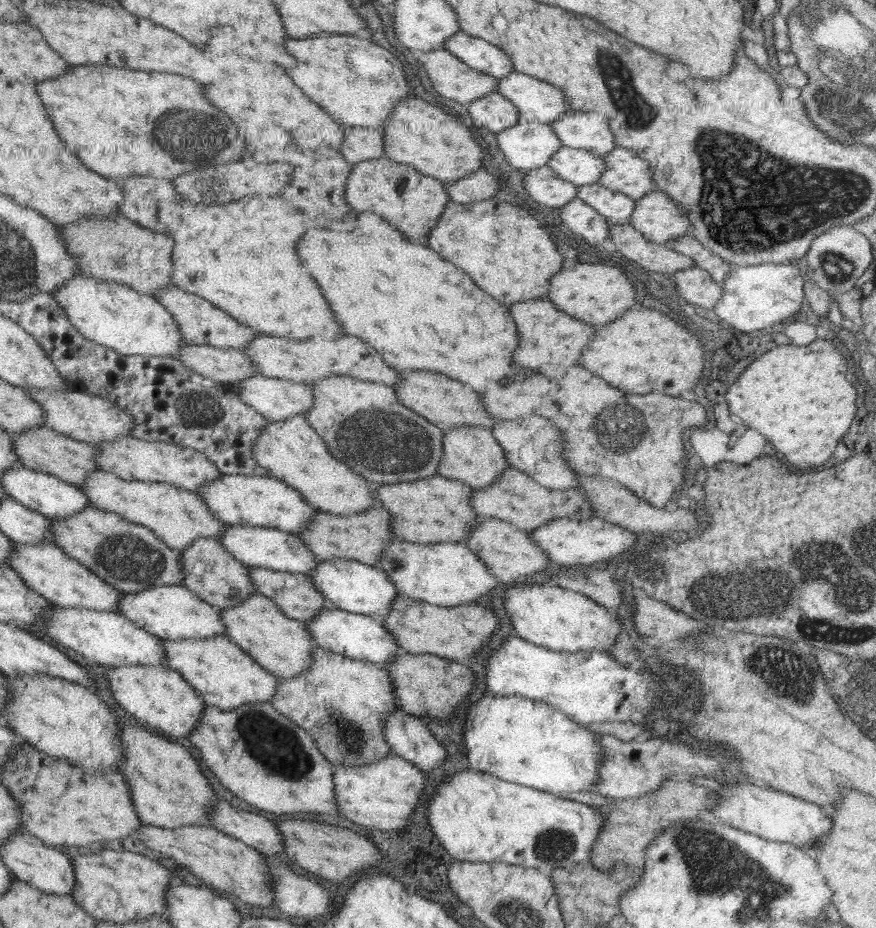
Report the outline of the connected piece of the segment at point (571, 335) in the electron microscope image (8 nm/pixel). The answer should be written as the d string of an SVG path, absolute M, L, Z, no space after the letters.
M525 300L513 304L511 316L519 332L519 346L513 354L513 362L525 368L539 368L539 372L549 378L564 376L567 368L578 367L581 350L596 333L596 328L587 326L564 312L559 312L549 300Z

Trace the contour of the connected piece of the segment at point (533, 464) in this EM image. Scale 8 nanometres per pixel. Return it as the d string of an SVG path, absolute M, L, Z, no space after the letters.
M525 416L523 419L504 420L493 426L493 438L502 448L509 466L515 467L531 477L535 482L551 490L565 490L578 484L576 471L565 456L566 440L555 423L537 416Z

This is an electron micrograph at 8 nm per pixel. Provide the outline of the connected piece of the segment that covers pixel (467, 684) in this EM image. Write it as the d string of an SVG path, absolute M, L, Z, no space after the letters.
M400 652L394 660L385 664L385 672L391 680L397 706L405 713L417 717L427 716L449 722L463 700L471 694L475 676L462 662L443 659L431 654L411 655Z

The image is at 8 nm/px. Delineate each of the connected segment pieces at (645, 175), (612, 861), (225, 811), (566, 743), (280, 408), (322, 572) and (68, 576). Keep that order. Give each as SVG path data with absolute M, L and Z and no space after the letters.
M615 147L609 153L603 154L601 160L605 162L606 170L601 173L597 184L625 194L634 202L655 190L653 172L647 162L639 156L633 156L629 150Z
M666 780L654 792L643 796L627 799L611 799L608 804L593 806L602 812L604 824L600 835L592 844L590 862L593 868L608 871L616 864L624 864L632 871L641 870L644 866L644 849L652 842L666 826L676 824L680 820L690 820L706 817L710 802L714 800L711 790L697 786L691 781Z
M221 798L214 802L208 819L214 829L239 839L262 854L284 854L284 836L275 822L261 815L242 811Z
M489 692L467 708L463 748L469 768L546 793L591 791L602 762L599 735L543 701Z
M259 374L230 386L244 403L270 421L303 415L311 409L314 399L311 386Z
M334 558L334 560L320 560L307 576L312 578L313 586L326 598L329 606L347 613L361 614L381 619L389 613L391 603L396 598L395 585L388 579L387 573L375 566Z
M14 543L6 564L19 574L27 587L55 606L117 613L123 592L87 570L86 566L66 555L53 543Z

